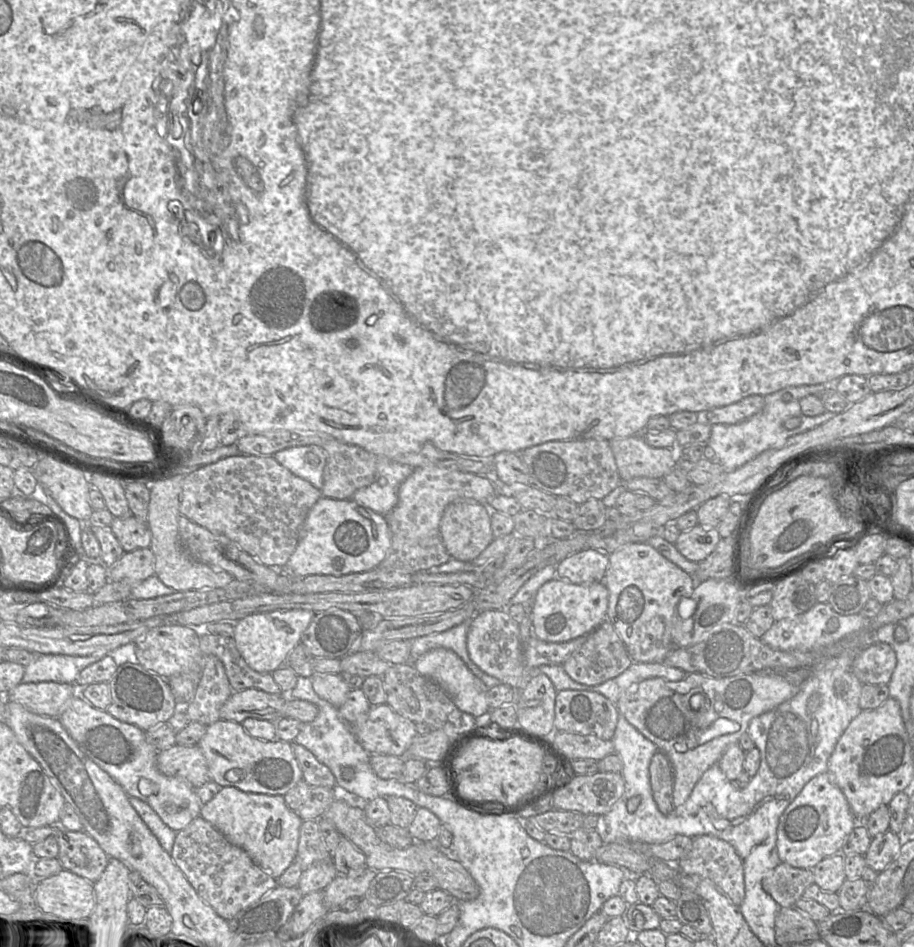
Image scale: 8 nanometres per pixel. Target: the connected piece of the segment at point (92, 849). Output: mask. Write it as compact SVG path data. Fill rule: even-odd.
M59 828L56 838L62 867L93 884L98 881L110 859L99 844L84 831L63 828Z

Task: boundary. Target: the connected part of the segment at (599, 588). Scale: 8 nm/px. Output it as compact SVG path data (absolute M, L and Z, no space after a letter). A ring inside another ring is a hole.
M562 578L543 584L534 596L534 634L545 642L568 642L587 636L607 619L609 591L604 582L574 584Z

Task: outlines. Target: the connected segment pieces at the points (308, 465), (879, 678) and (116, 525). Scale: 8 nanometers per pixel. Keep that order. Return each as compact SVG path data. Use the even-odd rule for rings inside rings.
M316 445L286 448L273 454L274 459L321 491L323 471L327 462L327 453Z
M877 642L857 654L852 663L852 671L863 684L887 685L896 663L893 648L887 643Z
M133 515L127 518L114 517L110 527L125 552L150 547L151 531L148 520L143 523Z

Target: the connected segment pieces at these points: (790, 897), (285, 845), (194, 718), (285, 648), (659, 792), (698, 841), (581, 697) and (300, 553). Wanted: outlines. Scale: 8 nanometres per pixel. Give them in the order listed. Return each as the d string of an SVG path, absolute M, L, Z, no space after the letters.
M780 862L762 879L762 887L780 907L795 906L796 901L812 883L814 883L814 876L811 869L796 868L784 862Z
M222 787L220 792L203 805L200 817L213 825L232 845L244 850L264 872L278 879L296 858L302 819L291 810L281 795L244 792L235 787Z
M205 656L199 685L186 712L190 722L209 726L219 721L220 709L233 692L221 660Z
M276 610L248 615L235 623L236 647L248 664L259 673L272 673L287 664L289 653L300 643L302 634L309 627L315 612L309 610Z
M657 751L649 766L650 784L657 807L664 815L674 810L674 774L670 760L662 751Z
M699 835L692 839L690 852L678 862L669 863L677 863L678 868L686 874L710 879L727 894L735 905L740 906L745 896L743 859L728 841L717 836Z
M557 691L554 716L557 731L612 740L619 715L616 705L600 693Z
M322 496L308 512L301 530L301 537L295 551L284 566L286 574L294 577L309 575L343 576L370 571L385 559L391 546L391 534L384 516L353 500L336 500Z

